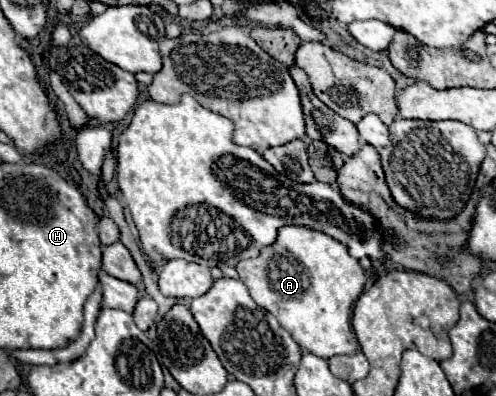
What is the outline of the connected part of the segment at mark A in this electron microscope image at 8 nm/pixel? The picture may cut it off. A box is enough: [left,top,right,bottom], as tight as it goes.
[236,226,364,358]

